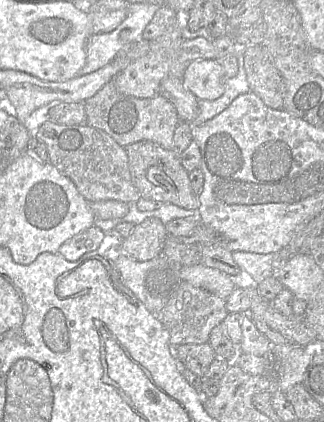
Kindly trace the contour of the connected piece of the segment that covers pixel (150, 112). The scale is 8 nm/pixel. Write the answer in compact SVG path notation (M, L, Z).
M113 78L87 99L84 107L86 123L103 130L123 147L138 141L151 141L165 149L173 149L173 135L180 120L172 103L159 94L146 99L123 95L116 89Z

